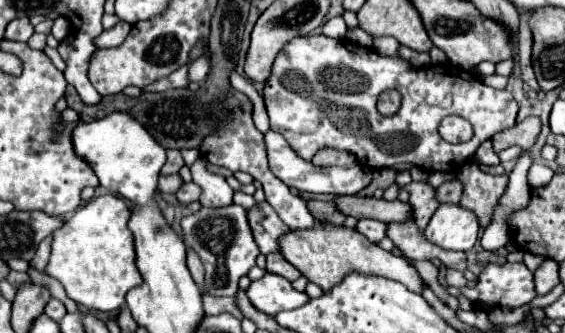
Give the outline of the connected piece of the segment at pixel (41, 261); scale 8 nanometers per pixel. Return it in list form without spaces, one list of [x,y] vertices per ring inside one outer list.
[[[46,237],[46,239],[38,245],[38,251],[36,251],[34,259],[30,261],[30,265],[34,265],[38,271],[44,271],[42,267],[46,267],[46,263],[48,263],[48,249],[50,249],[50,237]]]

